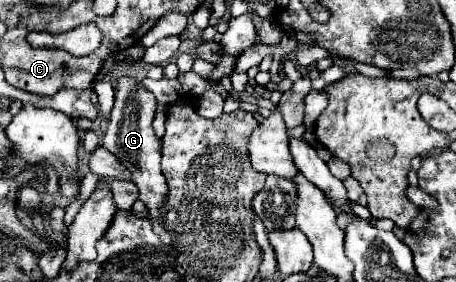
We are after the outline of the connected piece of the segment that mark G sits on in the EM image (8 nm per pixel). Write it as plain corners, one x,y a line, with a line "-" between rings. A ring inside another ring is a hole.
120,77
118,89
116,89
116,101
114,109
110,113
108,131
104,135
102,145
110,149
122,165
126,165
134,173
134,183
138,185
138,199
146,205
150,221
154,225
166,227
166,221
162,221
162,205
166,205
166,177
162,177
162,141
156,137
152,129
156,113
156,99
146,87
132,77

